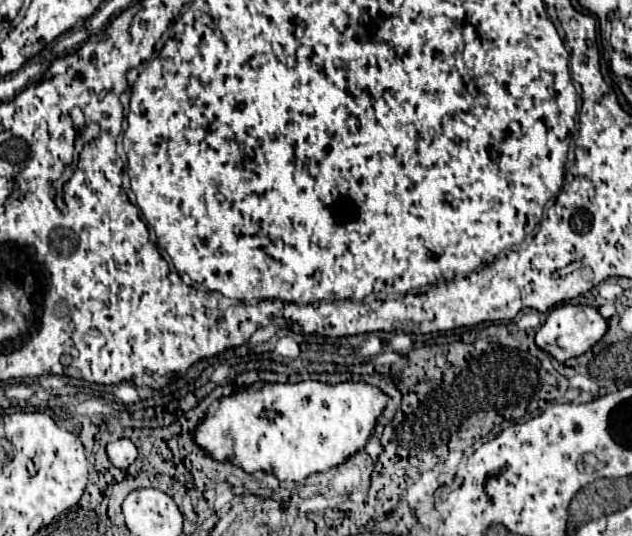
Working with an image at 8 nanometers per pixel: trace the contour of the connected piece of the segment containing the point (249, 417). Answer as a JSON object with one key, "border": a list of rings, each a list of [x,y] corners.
{"border":[[[300,382],[300,384],[252,384],[244,390],[234,392],[230,398],[222,398],[218,408],[196,428],[194,440],[206,448],[212,458],[232,458],[234,464],[246,472],[272,470],[280,480],[304,480],[306,476],[342,464],[350,454],[362,448],[374,430],[376,416],[384,410],[386,396],[378,388],[362,382],[342,382],[328,386],[322,382]]]}

